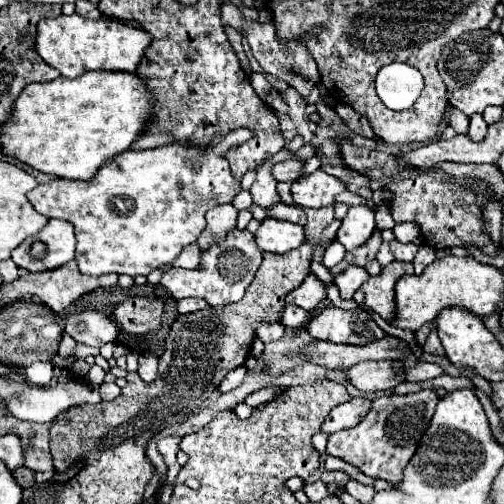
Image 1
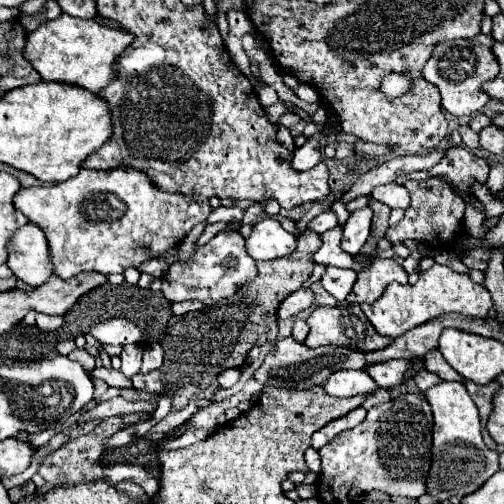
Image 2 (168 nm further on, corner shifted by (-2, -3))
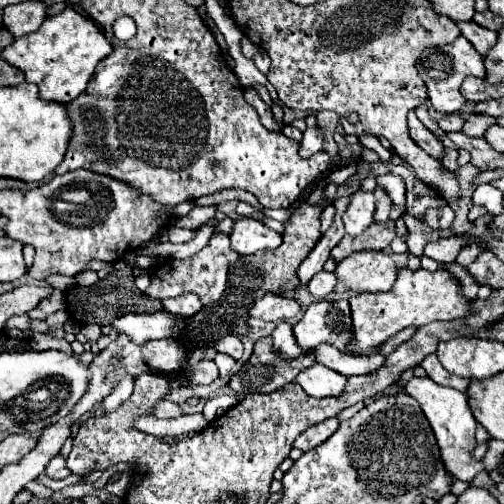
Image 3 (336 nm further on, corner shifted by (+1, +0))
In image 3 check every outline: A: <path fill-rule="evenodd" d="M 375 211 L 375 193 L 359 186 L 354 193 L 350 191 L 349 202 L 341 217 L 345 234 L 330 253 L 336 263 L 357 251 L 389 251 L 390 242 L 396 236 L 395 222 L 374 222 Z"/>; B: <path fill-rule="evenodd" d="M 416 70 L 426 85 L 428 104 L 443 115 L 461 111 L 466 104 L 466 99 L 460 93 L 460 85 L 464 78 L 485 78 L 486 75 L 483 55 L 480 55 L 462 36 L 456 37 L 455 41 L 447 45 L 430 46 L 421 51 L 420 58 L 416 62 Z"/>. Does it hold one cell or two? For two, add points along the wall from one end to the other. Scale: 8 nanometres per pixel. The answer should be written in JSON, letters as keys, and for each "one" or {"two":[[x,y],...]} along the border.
{"A":{"two":[[373,222],[358,234],[345,234]]},"B":"one"}

